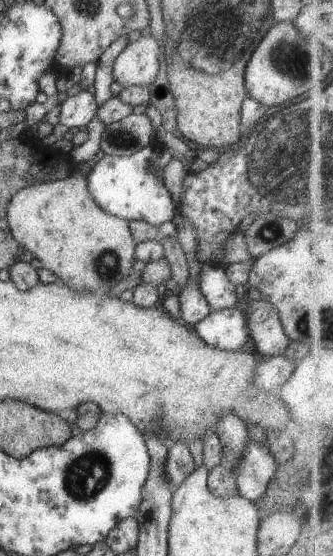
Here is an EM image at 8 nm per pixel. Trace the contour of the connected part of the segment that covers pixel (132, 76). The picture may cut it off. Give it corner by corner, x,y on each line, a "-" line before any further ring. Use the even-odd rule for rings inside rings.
151,36
129,42
113,61
111,77
121,87
148,87
159,69
159,45

